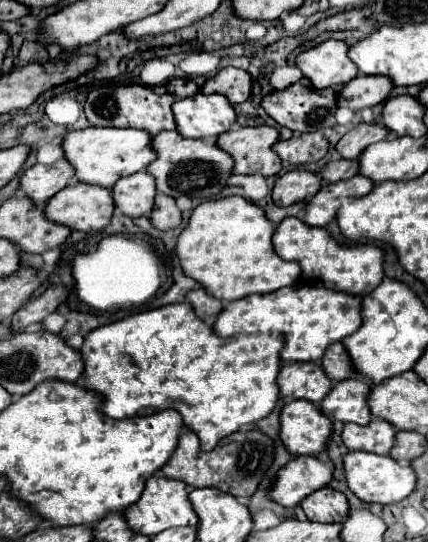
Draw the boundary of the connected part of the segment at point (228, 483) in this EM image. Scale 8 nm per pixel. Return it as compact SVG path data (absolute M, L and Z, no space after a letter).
M247 426L247 430L233 432L209 452L201 450L199 436L193 430L185 430L179 438L177 450L173 452L171 460L163 466L161 472L167 478L183 480L191 488L203 488L207 484L223 492L231 492L237 498L243 498L253 496L257 492L259 482L265 478L265 472L273 464L273 458L275 458L275 442L253 426Z

